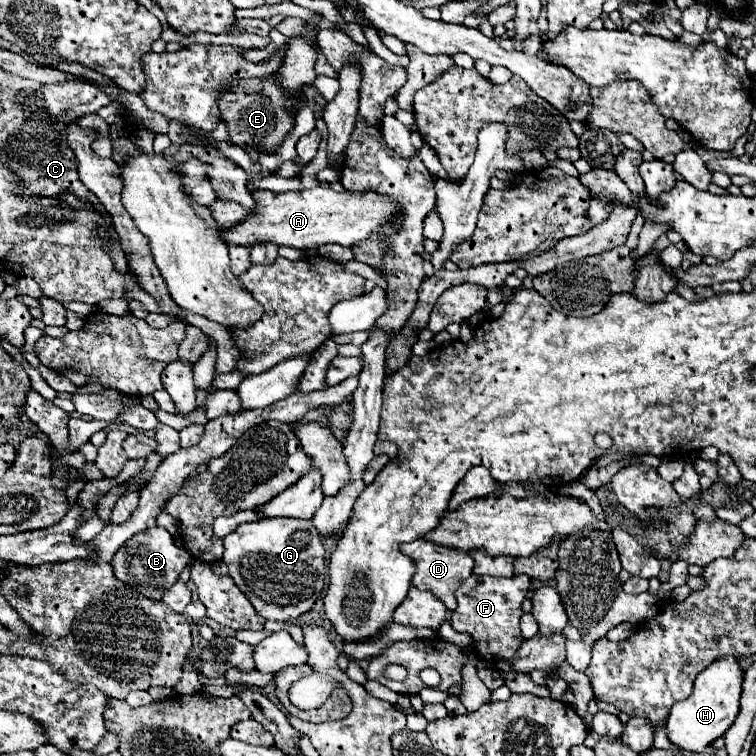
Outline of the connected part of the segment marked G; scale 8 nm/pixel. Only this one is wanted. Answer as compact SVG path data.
M264 518L238 526L224 540L224 562L236 586L246 594L256 612L266 620L292 622L312 610L322 590L326 592L326 546L320 540L312 520L300 518Z

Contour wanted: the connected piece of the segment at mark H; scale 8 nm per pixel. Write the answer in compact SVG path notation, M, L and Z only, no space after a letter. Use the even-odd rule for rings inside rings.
M734 656L720 658L712 662L712 666L708 666L704 672L700 672L700 676L696 676L692 694L682 702L672 704L670 708L670 714L666 720L668 740L680 750L704 752L716 738L720 738L732 726L732 720L738 714L742 678L744 674Z

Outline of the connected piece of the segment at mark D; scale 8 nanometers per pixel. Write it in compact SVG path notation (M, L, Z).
M414 540L414 542L408 542L408 544L400 544L400 552L410 556L416 564L416 572L412 576L412 586L416 586L418 590L432 592L436 598L440 598L446 604L448 610L454 610L456 608L454 592L462 584L462 580L466 580L472 574L474 558L466 552L446 548L446 546L438 546L438 544L432 544L428 540Z

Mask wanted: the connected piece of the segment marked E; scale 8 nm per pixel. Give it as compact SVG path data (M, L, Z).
M276 78L268 80L236 80L236 86L230 90L224 90L220 96L220 112L222 120L228 126L230 142L232 144L248 144L248 146L262 146L268 152L274 152L282 138L294 128L294 118L290 112L284 110L286 96L280 90L280 84Z

